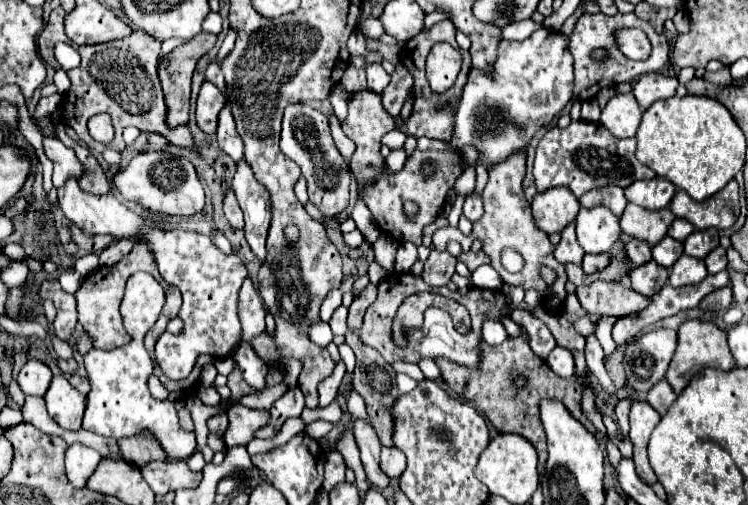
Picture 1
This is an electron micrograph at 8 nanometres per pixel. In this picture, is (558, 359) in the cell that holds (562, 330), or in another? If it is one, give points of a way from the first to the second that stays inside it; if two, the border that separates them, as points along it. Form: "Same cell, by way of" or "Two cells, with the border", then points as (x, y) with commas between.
Two cells, with the border (556, 345), (564, 346), (565, 348), (571, 350), (571, 352), (573, 353), (575, 363), (574, 375)

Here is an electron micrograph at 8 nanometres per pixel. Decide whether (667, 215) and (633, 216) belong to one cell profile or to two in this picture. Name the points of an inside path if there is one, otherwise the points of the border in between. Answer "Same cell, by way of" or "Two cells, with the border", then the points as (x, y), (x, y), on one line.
Same cell, by way of (650, 217)

